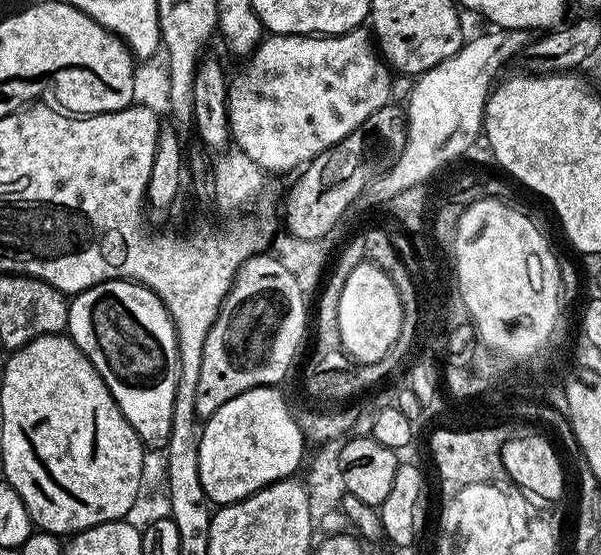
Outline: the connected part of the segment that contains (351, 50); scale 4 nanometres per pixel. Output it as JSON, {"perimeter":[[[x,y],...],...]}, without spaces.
{"perimeter":[[[363,28],[326,36],[268,33],[246,62],[247,67],[227,83],[227,119],[237,150],[271,176],[307,166],[317,155],[361,127],[373,112],[393,98],[392,71],[381,57],[372,35]]]}

